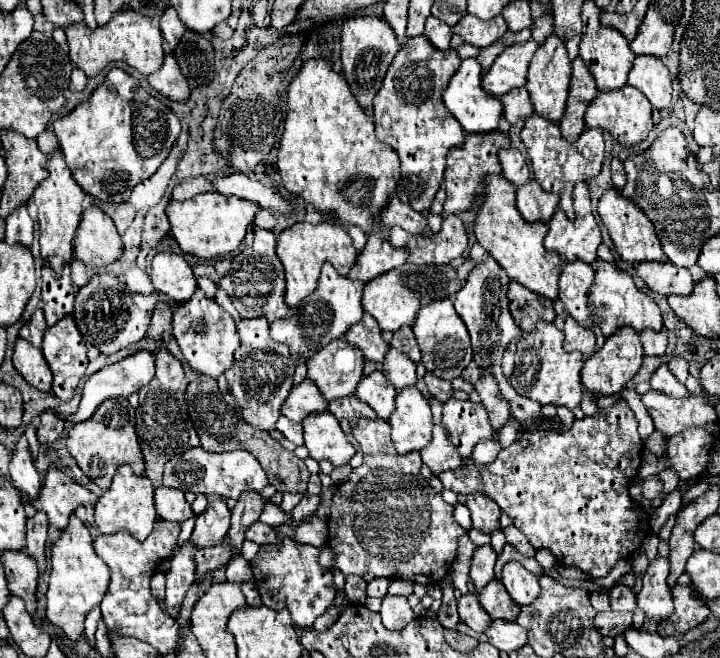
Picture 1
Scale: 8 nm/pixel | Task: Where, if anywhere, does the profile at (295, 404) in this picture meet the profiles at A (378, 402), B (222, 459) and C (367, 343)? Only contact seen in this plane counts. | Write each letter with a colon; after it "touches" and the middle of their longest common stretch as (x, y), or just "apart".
A: apart
B: apart
C: apart

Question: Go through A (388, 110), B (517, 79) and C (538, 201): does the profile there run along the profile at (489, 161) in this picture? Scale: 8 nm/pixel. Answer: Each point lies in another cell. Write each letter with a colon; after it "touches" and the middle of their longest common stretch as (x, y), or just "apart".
A: touches (448, 153)
B: apart
C: apart

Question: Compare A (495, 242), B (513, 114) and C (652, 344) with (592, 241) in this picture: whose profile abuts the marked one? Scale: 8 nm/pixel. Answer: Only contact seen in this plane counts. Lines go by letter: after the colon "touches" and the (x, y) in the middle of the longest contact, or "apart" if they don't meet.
A: touches (551, 250)
B: apart
C: apart

